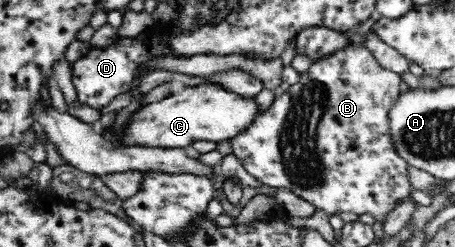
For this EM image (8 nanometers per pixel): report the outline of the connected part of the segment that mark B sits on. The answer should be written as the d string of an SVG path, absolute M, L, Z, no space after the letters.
M351 43L344 49L337 50L336 53L329 54L328 57L314 62L306 72L300 73L299 80L294 85L290 85L285 92L280 91L273 99L270 107L257 118L254 118L254 127L250 127L250 131L246 131L246 135L240 135L238 139L234 139L234 143L232 143L233 155L256 180L258 179L266 185L272 185L272 187L290 189L292 193L300 195L302 199L306 199L314 207L324 209L329 216L342 213L342 211L354 211L358 215L370 213L373 215L374 221L379 221L383 225L386 215L397 206L396 201L408 198L408 191L411 188L410 181L408 181L408 171L406 171L409 165L394 150L392 133L389 132L389 110L392 109L392 105L397 101L398 95L401 94L398 88L400 81L400 74L382 67L382 64L369 49Z

